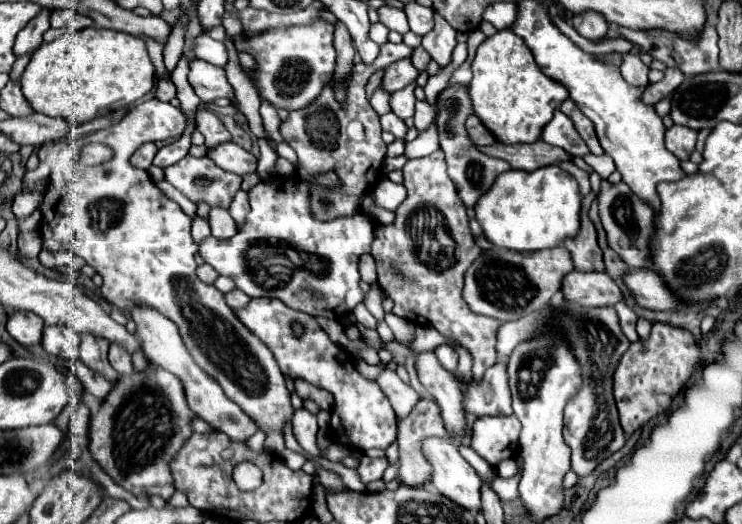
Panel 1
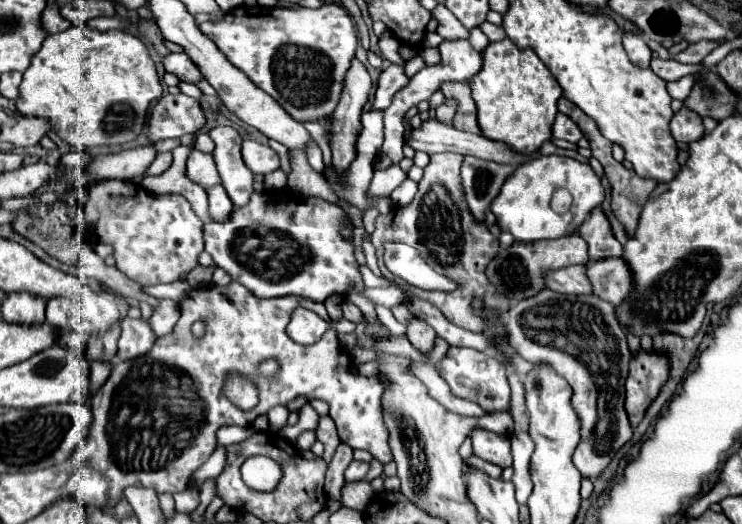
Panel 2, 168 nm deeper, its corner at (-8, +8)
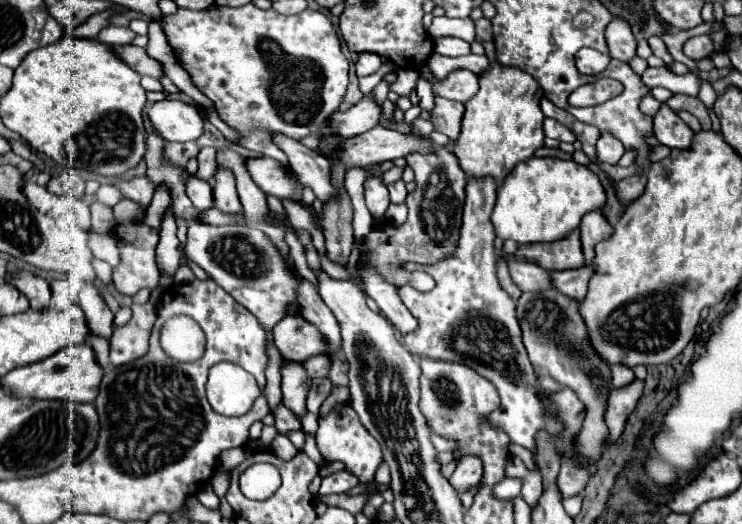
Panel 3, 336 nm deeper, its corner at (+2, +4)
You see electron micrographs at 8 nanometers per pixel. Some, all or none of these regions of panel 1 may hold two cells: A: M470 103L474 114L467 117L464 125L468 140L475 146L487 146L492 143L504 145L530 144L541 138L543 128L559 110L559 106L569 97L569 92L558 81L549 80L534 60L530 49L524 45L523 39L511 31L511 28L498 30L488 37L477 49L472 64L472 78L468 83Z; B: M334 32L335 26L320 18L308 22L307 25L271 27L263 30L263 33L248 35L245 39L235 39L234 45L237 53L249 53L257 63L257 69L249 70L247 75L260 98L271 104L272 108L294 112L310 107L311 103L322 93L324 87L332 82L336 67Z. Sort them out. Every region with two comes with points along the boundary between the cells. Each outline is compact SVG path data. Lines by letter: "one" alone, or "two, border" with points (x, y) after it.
A: two, border (473, 114), (485, 127), (496, 141)
B: one

